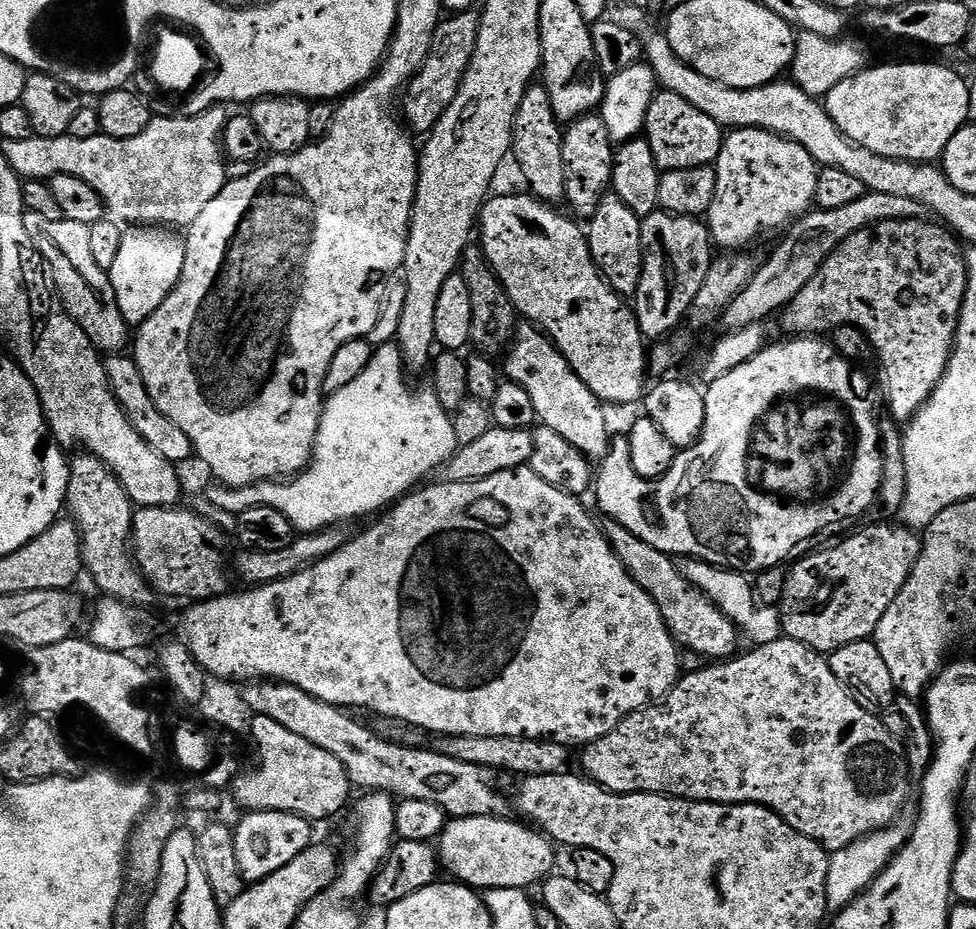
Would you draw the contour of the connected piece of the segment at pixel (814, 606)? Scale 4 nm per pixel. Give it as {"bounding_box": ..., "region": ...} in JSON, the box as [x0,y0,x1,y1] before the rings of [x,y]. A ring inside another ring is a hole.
{"bounding_box":[778,524,922,654],"region":[[[872,524],[821,552],[802,557],[790,568],[784,596],[778,605],[782,632],[787,639],[802,642],[818,653],[831,654],[850,642],[875,637],[878,622],[882,622],[882,614],[886,614],[890,602],[898,598],[898,590],[902,590],[922,543],[921,537],[913,529],[896,524]]]}

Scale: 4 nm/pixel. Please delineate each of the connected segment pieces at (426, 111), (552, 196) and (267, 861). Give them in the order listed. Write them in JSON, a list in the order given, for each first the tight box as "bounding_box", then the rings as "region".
[{"bounding_box":[402,10,480,133],"region":[[[476,10],[458,12],[441,19],[436,31],[438,39],[434,45],[435,51],[426,58],[418,74],[408,83],[406,95],[402,100],[402,116],[413,133],[431,132],[432,127],[442,118],[442,114],[446,114],[450,102],[454,102],[462,78],[470,66],[470,58],[474,58],[479,29],[480,12]]]},{"bounding_box":[510,83,566,206],"region":[[[533,83],[532,87],[526,90],[518,106],[518,114],[514,118],[510,156],[513,161],[516,159],[525,182],[532,187],[529,188],[531,195],[549,206],[559,205],[564,200],[566,170],[562,166],[563,141],[562,124],[556,119],[550,106],[550,94],[545,90],[543,83]]]},{"bounding_box":[234,810,314,881],"region":[[[252,810],[244,814],[238,826],[235,825],[234,831],[238,866],[245,881],[265,880],[270,874],[282,870],[282,866],[294,862],[298,854],[312,847],[314,843],[312,828],[314,828],[313,821],[289,812]]]}]

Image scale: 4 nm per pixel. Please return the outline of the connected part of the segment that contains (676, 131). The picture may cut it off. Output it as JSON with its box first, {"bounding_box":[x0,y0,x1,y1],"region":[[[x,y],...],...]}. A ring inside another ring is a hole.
{"bounding_box":[643,90,726,173],"region":[[[660,90],[650,102],[643,135],[647,139],[650,150],[654,150],[654,162],[661,173],[665,173],[670,170],[715,165],[726,132],[718,122],[710,118],[709,114],[702,113],[685,98],[679,97],[676,93]]]}

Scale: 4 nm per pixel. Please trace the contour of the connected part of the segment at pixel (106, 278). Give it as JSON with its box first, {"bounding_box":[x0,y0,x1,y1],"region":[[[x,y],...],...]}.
{"bounding_box":[25,211,130,354],"region":[[[25,211],[26,234],[30,234],[32,245],[42,254],[50,269],[50,279],[55,295],[63,304],[68,316],[90,338],[93,348],[101,354],[120,354],[130,344],[130,326],[118,310],[118,298],[114,294],[112,277],[94,262],[90,251],[90,230],[82,222],[70,222],[63,219],[53,222],[38,214]]]}

